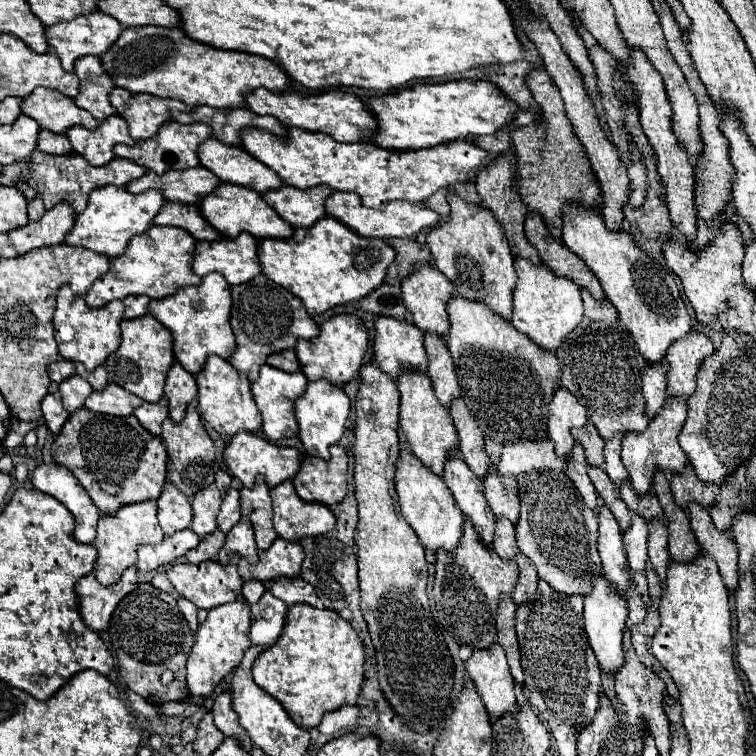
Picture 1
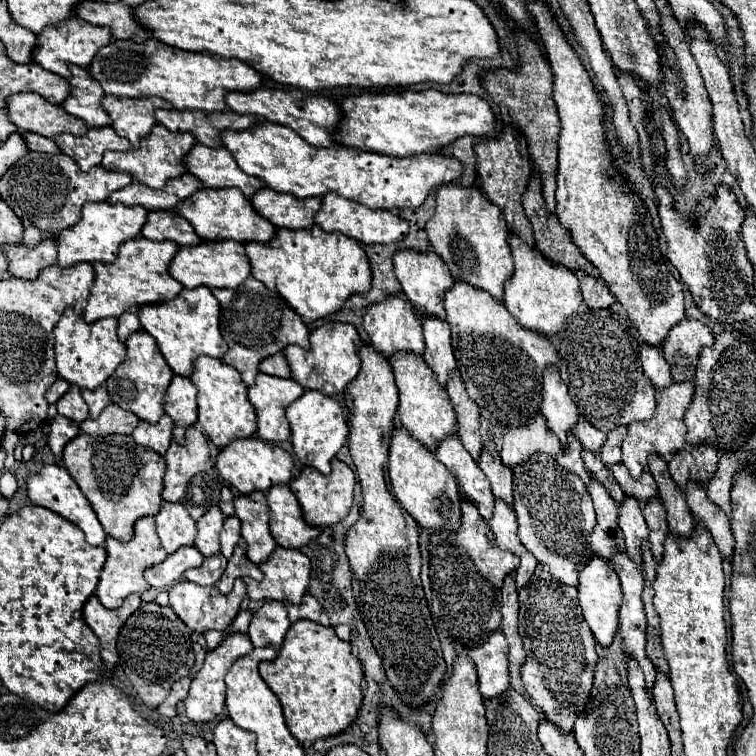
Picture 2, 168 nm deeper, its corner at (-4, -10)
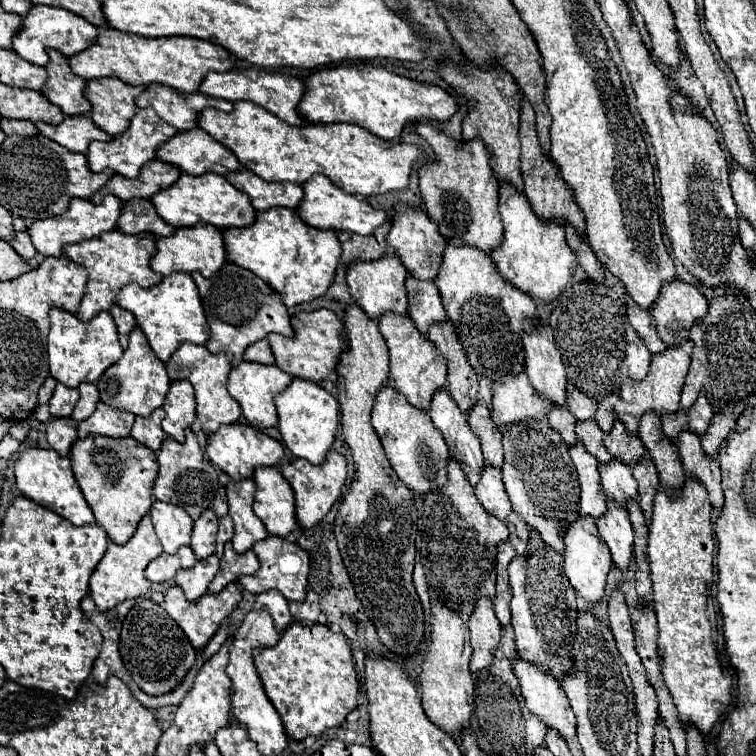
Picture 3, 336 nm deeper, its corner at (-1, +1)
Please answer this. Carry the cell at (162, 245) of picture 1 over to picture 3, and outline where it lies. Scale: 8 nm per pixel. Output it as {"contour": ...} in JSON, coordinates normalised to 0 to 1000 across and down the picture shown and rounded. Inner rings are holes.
{"contour":[[[147,304],[147,307],[142,307],[126,317],[89,323],[83,336],[91,344],[112,352],[118,360],[115,384],[112,384],[112,392],[107,397],[102,418],[110,426],[115,426],[126,415],[131,415],[134,410],[144,410],[152,402],[157,384],[173,373],[184,376],[187,381],[200,381],[200,378],[210,376],[216,370],[216,365],[200,357],[200,341],[205,333],[208,333],[208,323],[205,323],[202,312],[187,312],[187,310],[171,312],[160,304]]]}

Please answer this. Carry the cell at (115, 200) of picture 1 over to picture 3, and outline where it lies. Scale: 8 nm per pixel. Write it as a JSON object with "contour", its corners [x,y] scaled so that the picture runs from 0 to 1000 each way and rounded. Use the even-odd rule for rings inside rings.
{"contour":[[[142,257],[136,262],[136,267],[128,270],[128,272],[120,265],[94,262],[91,278],[86,283],[70,286],[70,288],[60,288],[60,291],[49,291],[49,294],[41,296],[38,307],[41,307],[44,325],[57,339],[81,339],[86,323],[120,317],[126,312],[134,312],[139,307],[152,304],[155,302],[155,294],[157,294],[157,286],[160,286],[160,278],[163,278],[163,267],[155,259],[147,259],[147,257]]]}

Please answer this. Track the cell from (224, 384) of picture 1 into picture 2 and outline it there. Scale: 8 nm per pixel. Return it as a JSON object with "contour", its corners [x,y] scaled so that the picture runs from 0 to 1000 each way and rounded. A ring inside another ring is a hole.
{"contour":[[[265,470],[257,478],[257,491],[249,501],[262,515],[262,560],[286,591],[296,591],[296,586],[312,578],[333,578],[339,573],[336,538],[328,530],[328,512],[320,507],[315,491],[299,485],[291,475]]]}

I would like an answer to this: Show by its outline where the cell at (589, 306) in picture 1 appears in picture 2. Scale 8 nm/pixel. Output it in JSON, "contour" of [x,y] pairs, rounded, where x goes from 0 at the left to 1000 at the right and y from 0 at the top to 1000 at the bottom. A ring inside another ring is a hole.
{"contour":[[[765,358],[765,369],[767,369],[770,393],[780,409],[796,409],[815,398],[815,393],[807,388],[807,382],[794,366],[780,366],[778,361]]]}

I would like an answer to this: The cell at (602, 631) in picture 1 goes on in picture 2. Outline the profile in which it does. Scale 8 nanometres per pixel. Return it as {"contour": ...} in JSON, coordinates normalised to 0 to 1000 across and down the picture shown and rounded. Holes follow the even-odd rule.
{"contour":[[[783,734],[780,742],[767,753],[765,763],[765,798],[772,808],[775,824],[780,827],[786,843],[796,853],[807,853],[812,845],[812,837],[817,832],[817,803],[823,798],[823,779],[820,779],[820,766],[810,750],[810,745],[799,737]]]}

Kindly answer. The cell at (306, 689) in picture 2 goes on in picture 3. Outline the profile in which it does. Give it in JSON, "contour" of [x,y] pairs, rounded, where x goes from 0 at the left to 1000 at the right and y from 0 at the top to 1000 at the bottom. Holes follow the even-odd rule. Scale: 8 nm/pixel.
{"contour":[[[388,820],[372,836],[372,844],[361,857],[343,857],[335,862],[335,868],[337,868],[337,881],[345,894],[348,910],[374,952],[380,974],[388,979],[401,979],[403,974],[422,974],[430,966],[454,958],[456,947],[472,934],[475,899],[464,870],[464,857],[459,852],[459,844],[451,836],[440,836],[430,825],[403,828]]]}

